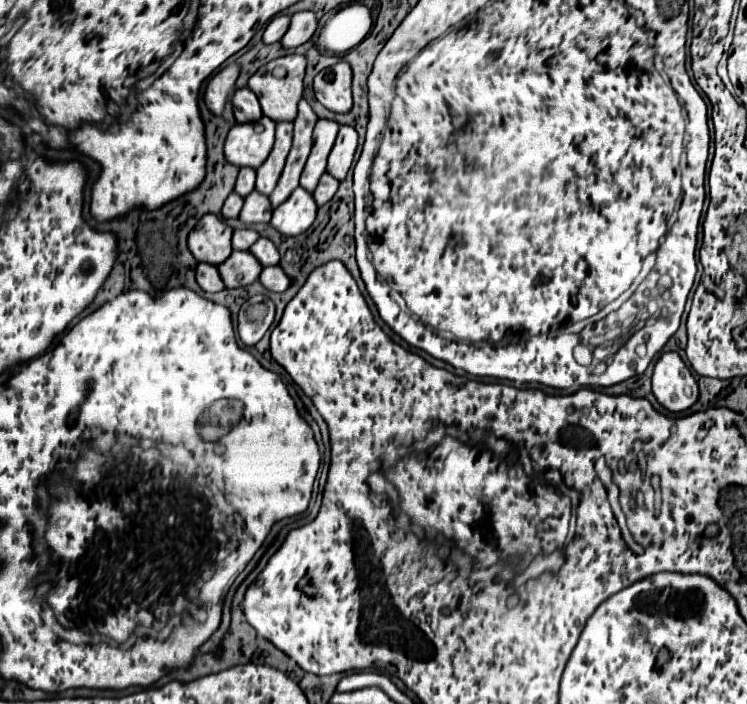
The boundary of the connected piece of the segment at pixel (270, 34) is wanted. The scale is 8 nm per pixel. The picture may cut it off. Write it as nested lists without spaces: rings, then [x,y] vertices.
[[[285,14],[275,16],[275,18],[267,24],[267,28],[265,28],[265,32],[263,32],[263,42],[265,42],[265,44],[279,42],[279,40],[283,38],[283,34],[285,34],[287,28],[289,28],[289,16],[285,16]]]

